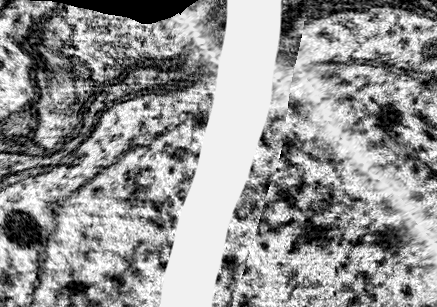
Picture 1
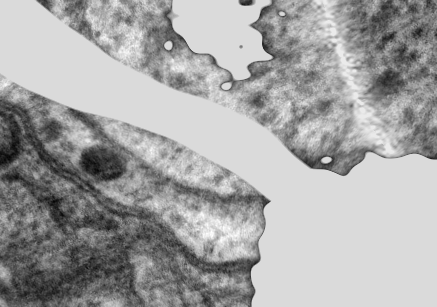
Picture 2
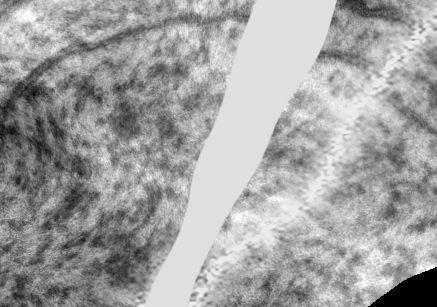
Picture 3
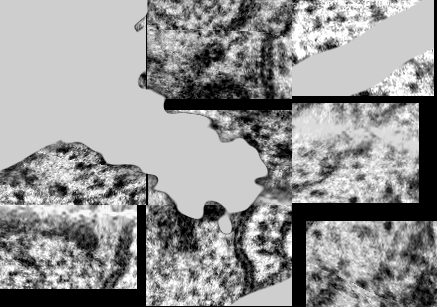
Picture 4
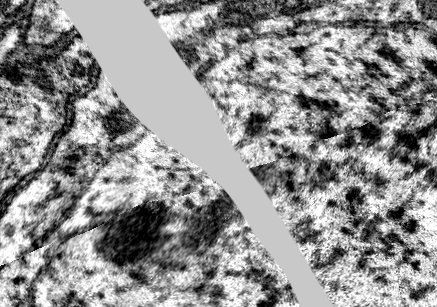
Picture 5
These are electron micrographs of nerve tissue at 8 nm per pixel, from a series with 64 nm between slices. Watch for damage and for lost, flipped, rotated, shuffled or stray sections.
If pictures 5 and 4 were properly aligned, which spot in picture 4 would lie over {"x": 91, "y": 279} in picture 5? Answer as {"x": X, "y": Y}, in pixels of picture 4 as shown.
{"x": 346, "y": 0}

